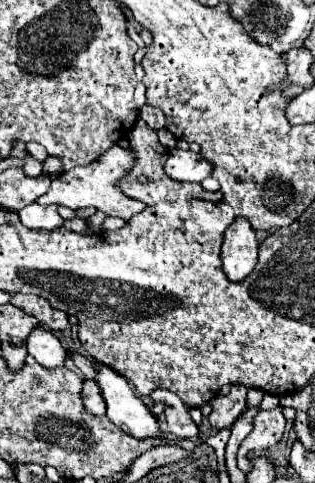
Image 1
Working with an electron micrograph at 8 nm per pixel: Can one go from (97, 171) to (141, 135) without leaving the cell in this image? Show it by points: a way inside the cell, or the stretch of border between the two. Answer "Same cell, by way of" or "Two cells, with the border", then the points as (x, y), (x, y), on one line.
Two cells, with the border (129, 147), (135, 152), (135, 163), (133, 163), (133, 168), (126, 172), (124, 179), (119, 181), (119, 189), (126, 196), (144, 202), (147, 206)

